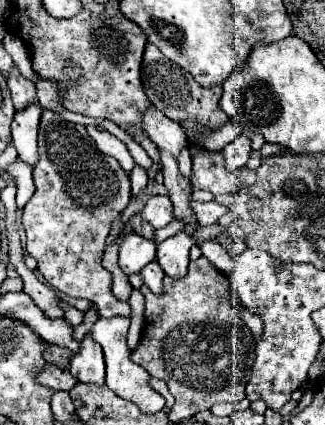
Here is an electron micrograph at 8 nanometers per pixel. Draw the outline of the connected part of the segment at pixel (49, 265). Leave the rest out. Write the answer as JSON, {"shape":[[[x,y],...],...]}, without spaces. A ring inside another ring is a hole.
{"shape":[[[42,111],[38,131],[38,155],[40,159],[34,165],[36,193],[26,203],[22,215],[28,255],[38,261],[40,273],[54,289],[66,293],[68,297],[80,297],[96,303],[100,317],[116,317],[130,313],[130,305],[126,301],[118,301],[112,295],[112,275],[102,267],[102,255],[106,249],[104,239],[110,231],[110,223],[118,213],[126,209],[132,199],[130,179],[126,171],[118,165],[114,157],[108,157],[98,151],[94,139],[88,135],[84,125],[68,123],[54,111]]]}

